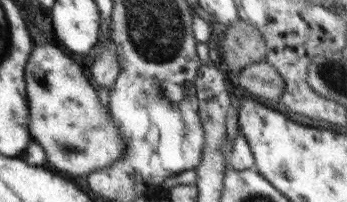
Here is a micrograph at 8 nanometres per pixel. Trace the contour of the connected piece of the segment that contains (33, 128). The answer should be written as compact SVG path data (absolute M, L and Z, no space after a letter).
M34 45L31 57L25 67L25 83L27 83L27 97L29 97L29 133L33 141L37 142L47 155L47 161L67 173L87 177L91 172L110 168L124 154L124 143L116 122L113 121L110 110L107 110L97 96L97 87L84 70L63 51L53 45Z

